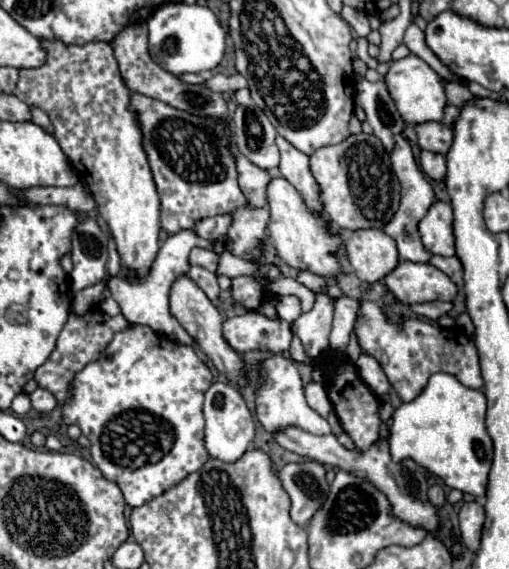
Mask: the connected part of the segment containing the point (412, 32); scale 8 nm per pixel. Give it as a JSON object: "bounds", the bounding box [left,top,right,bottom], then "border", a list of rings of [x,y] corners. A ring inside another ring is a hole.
{"bounds":[404,23,462,83],"border":[[[410,23],[410,27],[406,29],[406,35],[404,35],[404,45],[410,49],[412,55],[416,57],[422,57],[440,77],[444,77],[446,81],[452,81],[452,83],[462,83],[462,79],[458,75],[454,75],[446,65],[440,63],[440,59],[426,47],[426,41],[424,41],[424,33],[414,25]]]}

